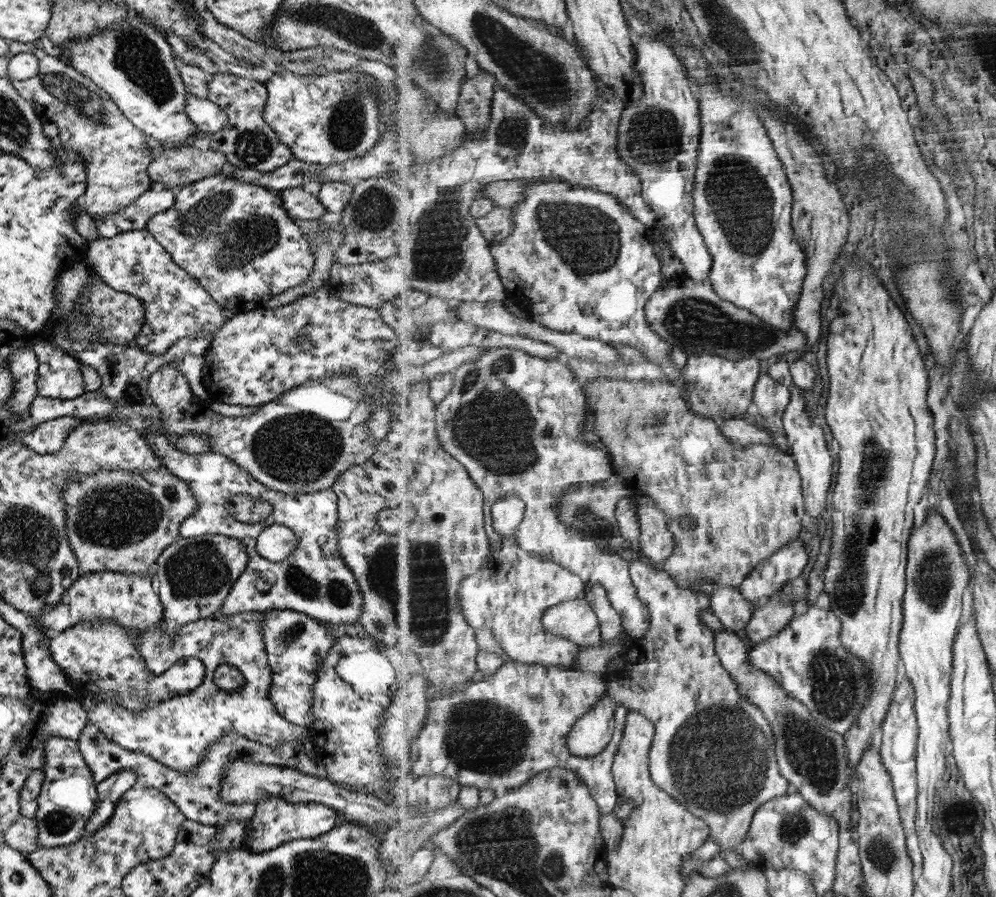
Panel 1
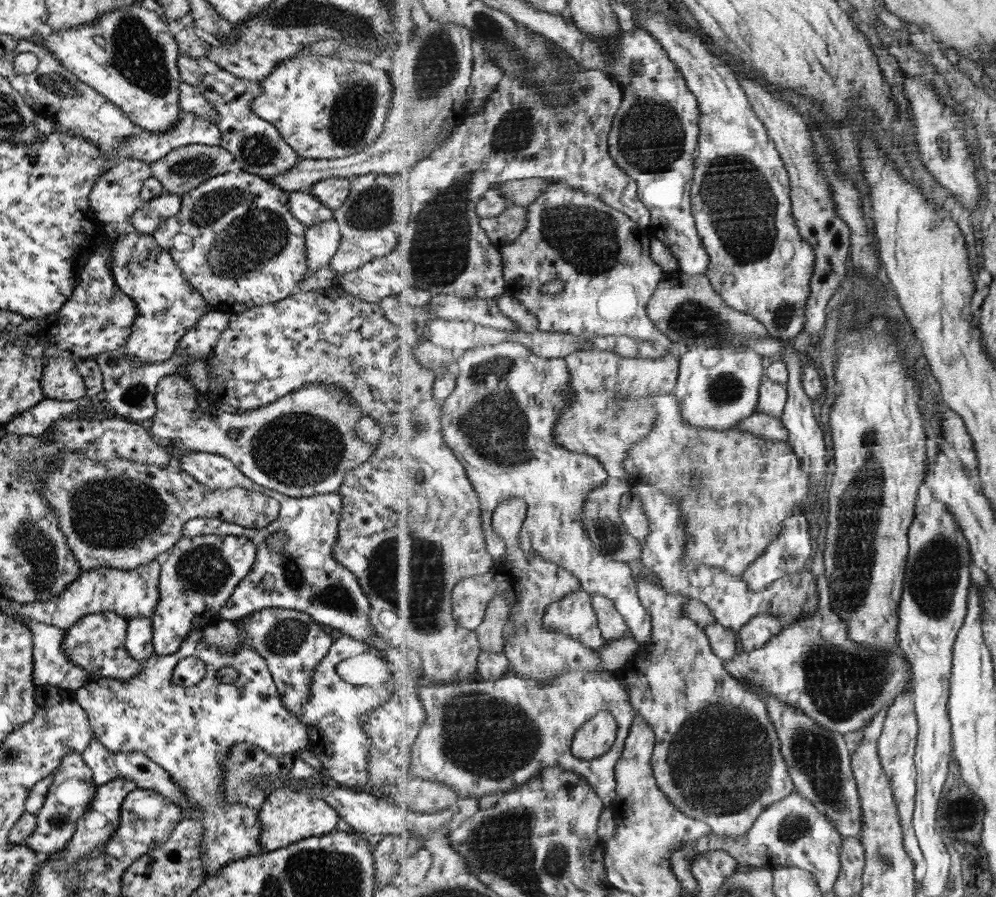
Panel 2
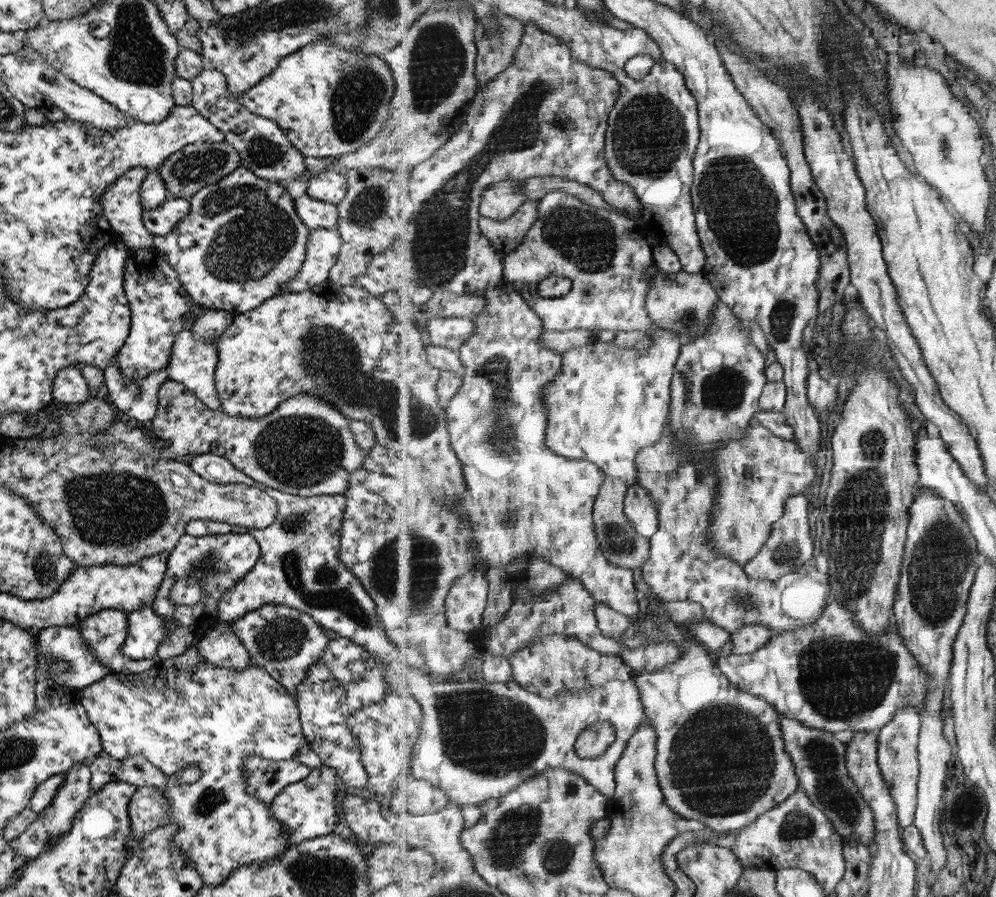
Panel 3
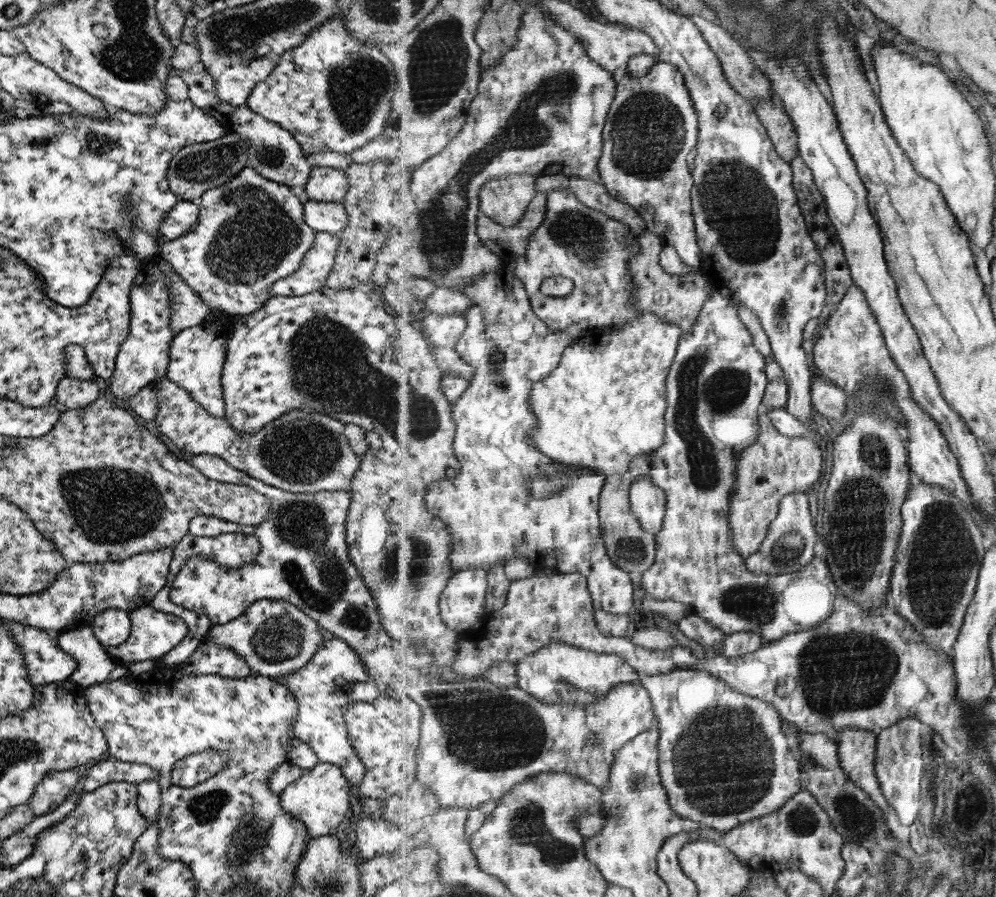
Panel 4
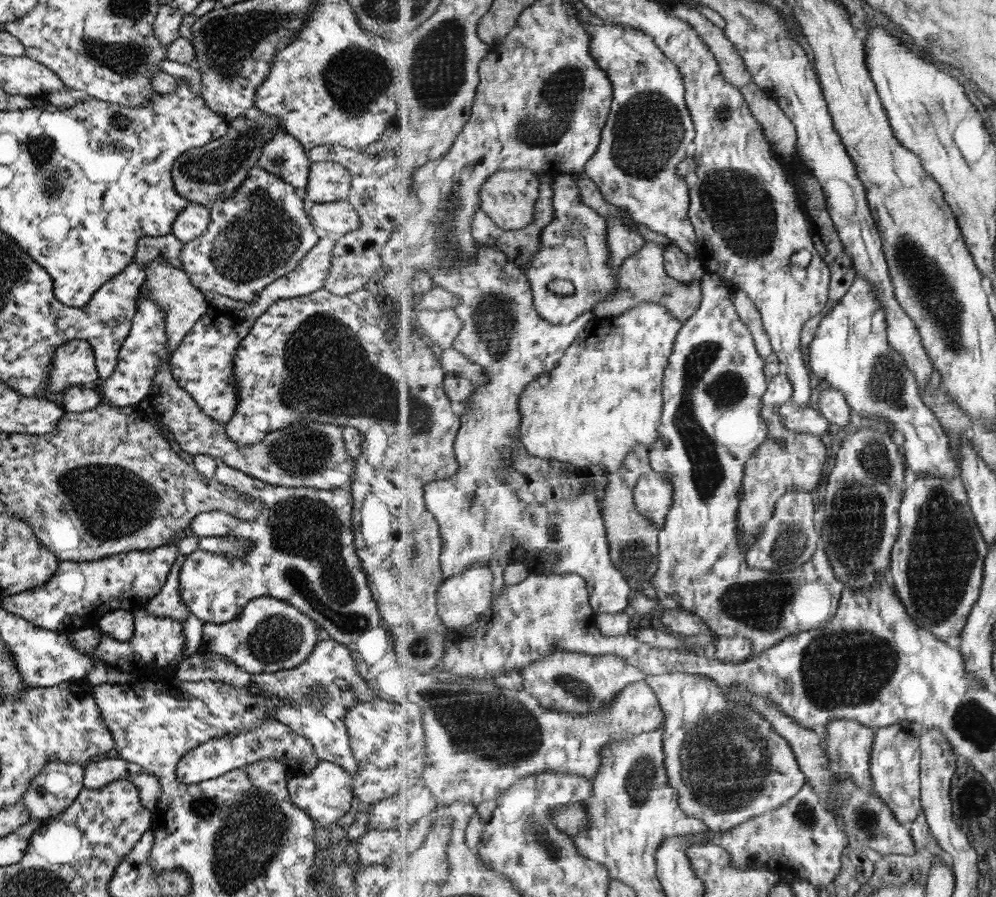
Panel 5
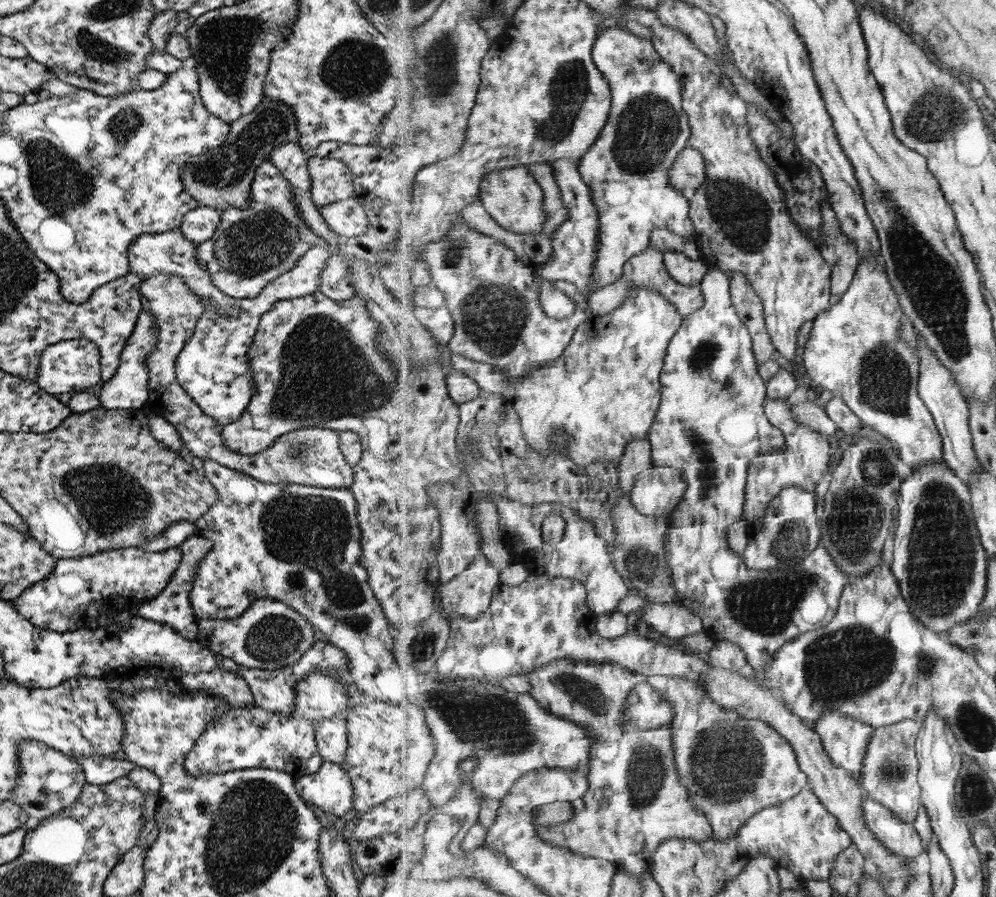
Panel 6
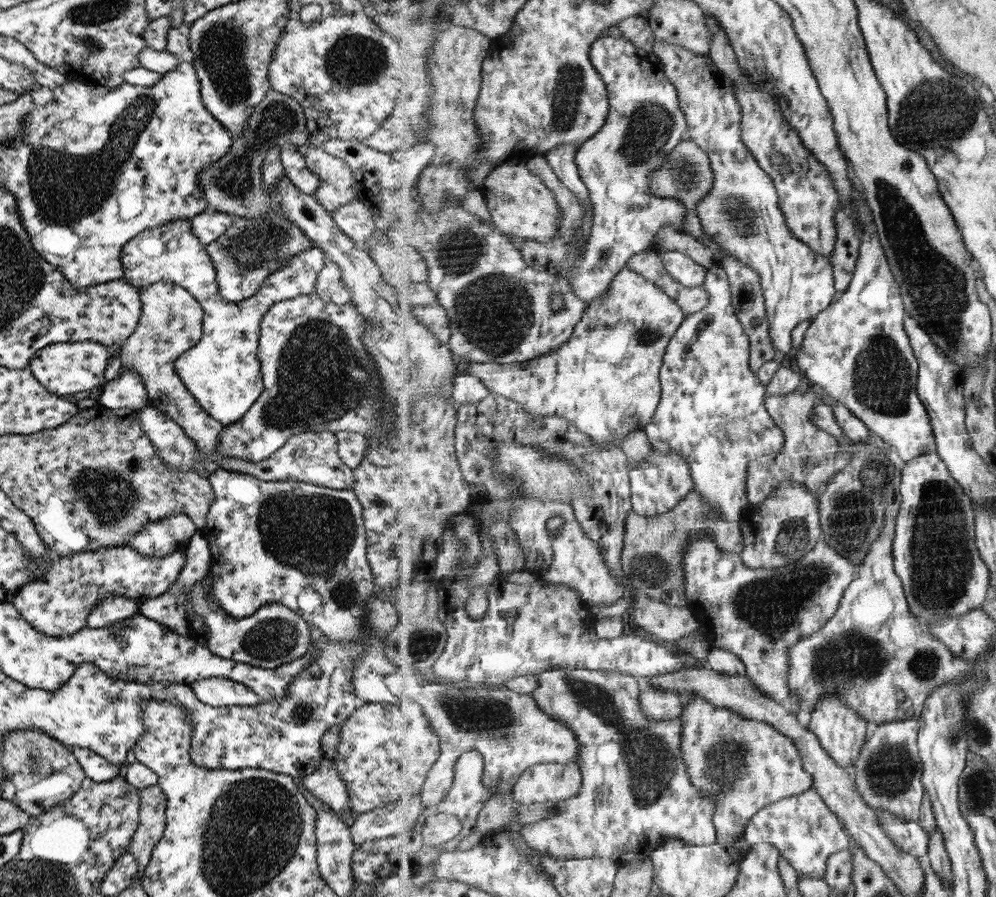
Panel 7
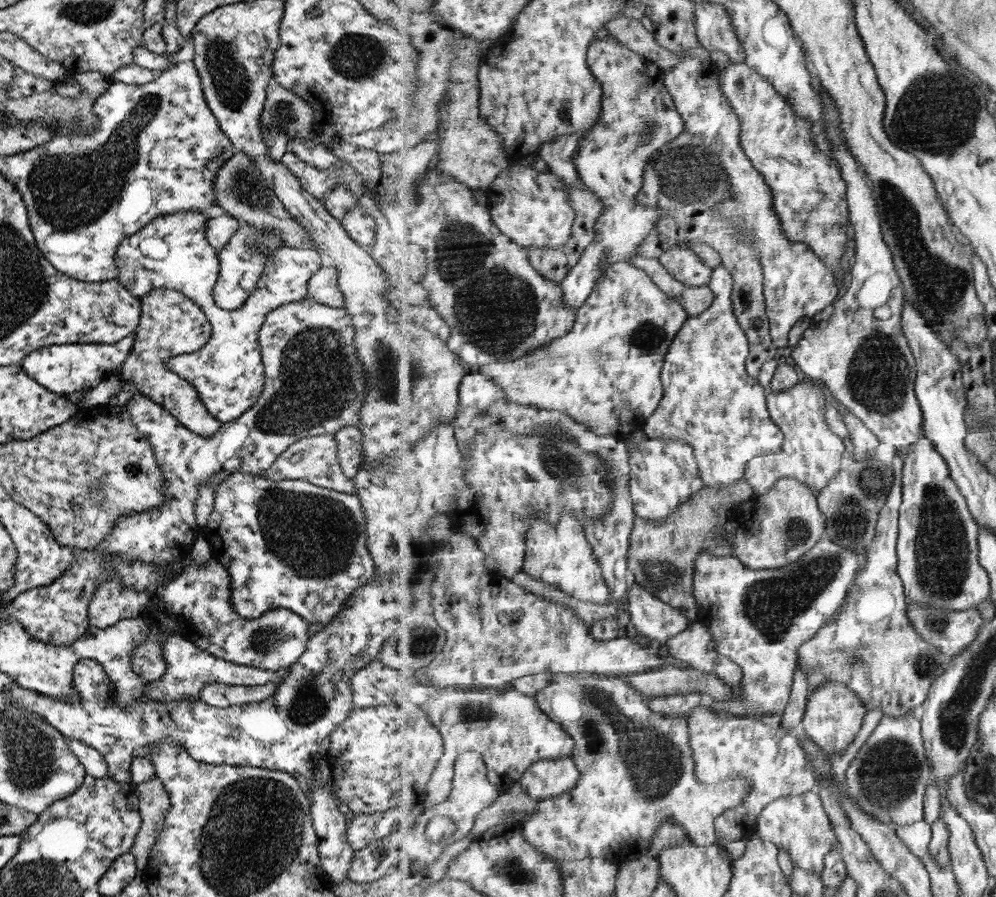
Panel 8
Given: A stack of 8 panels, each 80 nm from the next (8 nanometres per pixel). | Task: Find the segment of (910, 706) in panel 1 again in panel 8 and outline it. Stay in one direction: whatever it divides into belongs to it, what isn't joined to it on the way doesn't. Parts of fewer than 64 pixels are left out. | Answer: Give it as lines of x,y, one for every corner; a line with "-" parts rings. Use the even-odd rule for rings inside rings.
906,714
882,718
846,772
849,794
866,813
887,825
910,825
924,820
924,798
932,782
925,741
918,716

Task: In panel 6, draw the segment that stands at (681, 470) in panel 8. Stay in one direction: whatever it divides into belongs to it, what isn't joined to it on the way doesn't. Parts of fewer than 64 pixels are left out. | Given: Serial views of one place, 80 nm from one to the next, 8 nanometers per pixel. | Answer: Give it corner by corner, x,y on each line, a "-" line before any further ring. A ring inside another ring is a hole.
652,462
651,469
639,474
630,499
640,514
654,518
681,504
686,489
683,471
673,466
659,467

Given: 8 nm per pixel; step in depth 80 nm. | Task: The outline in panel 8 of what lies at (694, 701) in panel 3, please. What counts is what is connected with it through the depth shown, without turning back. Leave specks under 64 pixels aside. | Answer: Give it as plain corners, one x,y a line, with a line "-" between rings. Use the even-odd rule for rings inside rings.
706,698
692,710
688,721
699,782
716,783
734,776
744,776
752,782
748,797
740,805
715,818
715,842
720,847
751,839
767,805
789,795
809,792
819,782
817,774
809,767
810,761
801,740
772,721
716,713

